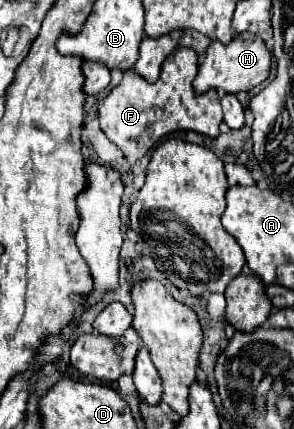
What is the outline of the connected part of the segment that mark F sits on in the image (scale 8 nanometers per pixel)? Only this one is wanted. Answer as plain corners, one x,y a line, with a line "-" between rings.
177,49
163,61
159,81
147,83
137,73
125,71
121,83
115,89
111,89
103,101
99,101
101,129
107,135
107,139
123,151
129,163
137,163
149,149
157,145
161,137
173,131
183,129
207,137
217,137
221,121
225,121
229,129
241,129
245,125
243,105
237,101
235,95
223,95
219,105
217,91
207,91
203,95
195,93
191,81
197,75
197,61
199,57
193,49

